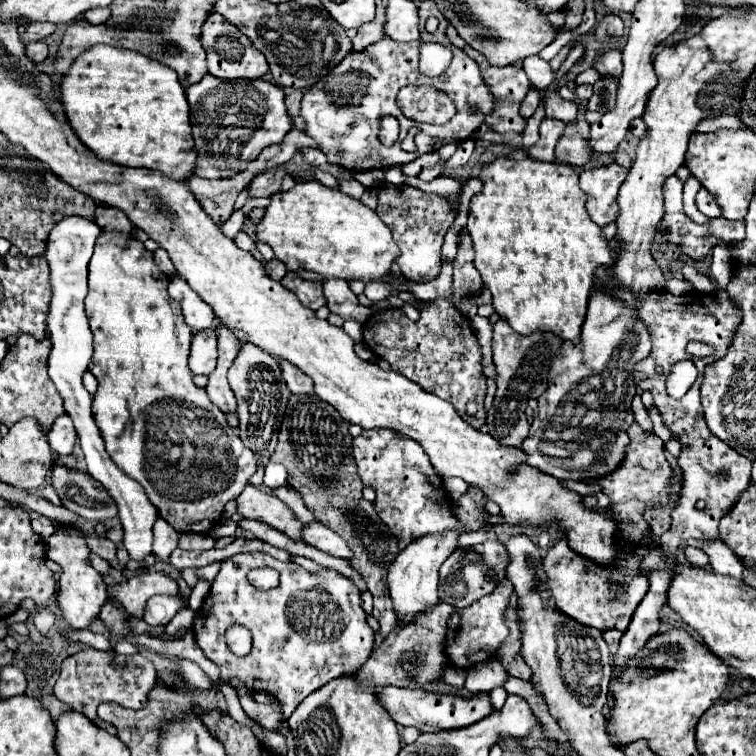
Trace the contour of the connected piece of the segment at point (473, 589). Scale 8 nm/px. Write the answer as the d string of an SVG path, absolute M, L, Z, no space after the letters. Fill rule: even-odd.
M499 542L481 544L481 552L455 550L441 568L441 582L439 582L441 602L447 602L447 604L451 604L455 608L471 606L471 602L477 602L485 594L493 592L493 588L505 578L507 566L509 566L509 554L507 554L507 548L503 544L499 544ZM475 556L481 556L481 560L473 562Z

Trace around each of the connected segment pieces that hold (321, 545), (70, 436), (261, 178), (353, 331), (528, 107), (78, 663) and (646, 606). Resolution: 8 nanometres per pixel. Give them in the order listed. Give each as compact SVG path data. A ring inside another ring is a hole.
M311 522L305 526L305 542L309 542L311 546L315 546L315 548L331 554L331 556L337 556L343 560L353 558L353 552L347 546L347 542L341 536L337 536L331 528L327 528L319 522Z
M67 414L57 418L51 432L47 434L47 442L49 442L51 450L55 454L59 454L59 456L71 454L73 446L75 446L75 440L77 440L77 432L75 432L73 422L71 422L71 418Z
M273 168L273 170L267 170L265 174L255 176L249 186L249 196L251 198L269 198L269 194L275 194L279 190L283 176L285 176L283 168Z
M345 320L345 324L343 324L343 330L345 330L355 342L361 342L361 340L363 340L361 328L363 328L363 326L361 326L357 320Z
M531 88L531 90L527 92L523 104L521 104L521 116L523 116L523 118L531 118L531 116L535 114L537 106L539 106L539 90Z
M81 650L69 658L63 660L59 680L55 684L55 696L67 704L69 710L85 714L95 726L107 730L109 734L117 734L117 730L103 722L97 716L97 706L101 702L117 702L125 708L141 708L145 706L145 696L157 682L157 672L153 664L141 656L141 654L131 654L131 656L119 656L119 654L109 654L101 650Z
M653 574L653 578L649 578L649 584L649 592L637 606L633 622L619 642L613 666L615 674L621 672L621 666L625 666L625 662L633 654L637 654L637 650L641 650L641 646L645 646L645 642L659 630L659 610L665 606L665 586L669 586L669 578L665 578L665 574Z

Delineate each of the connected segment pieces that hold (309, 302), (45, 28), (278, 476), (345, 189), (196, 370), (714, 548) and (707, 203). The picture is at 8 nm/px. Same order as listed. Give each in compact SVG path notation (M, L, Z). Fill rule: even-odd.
M285 274L285 278L281 280L281 284L295 292L297 298L301 300L301 304L305 304L311 310L319 310L321 306L327 304L325 296L323 296L323 284L317 280L303 280L297 274Z
M37 22L37 24L29 24L27 28L25 28L25 38L29 40L29 42L37 42L37 40L45 40L47 36L51 36L53 32L57 30L57 26L55 24L47 24L47 22Z
M269 462L267 466L265 466L265 486L267 488L279 488L279 486L283 486L285 482L287 482L287 470L285 470L285 466L281 466L281 464L273 464L273 462Z
M342 171L342 173L337 177L337 180L339 182L340 191L355 199L359 200L366 191L359 182L350 176L348 171Z
M205 330L193 336L189 368L193 374L209 374L217 366L217 336L215 330Z
M715 540L703 548L703 552L709 556L711 570L717 570L717 574L727 574L741 578L743 562L737 558L737 554L721 540Z
M701 188L701 190L697 192L697 208L699 208L705 216L709 216L709 218L715 218L715 214L721 214L721 208L717 206L717 202L713 200L713 196L711 196L705 188Z

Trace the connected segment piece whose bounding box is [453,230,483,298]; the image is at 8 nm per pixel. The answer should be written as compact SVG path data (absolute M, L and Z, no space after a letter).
M467 230L461 232L461 244L459 244L459 252L457 258L453 260L453 298L463 298L467 296L471 290L479 292L481 286L481 276L477 274L475 266L473 266L473 248L469 242L469 234Z

